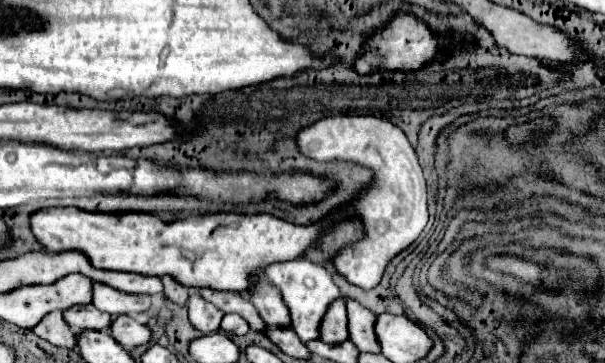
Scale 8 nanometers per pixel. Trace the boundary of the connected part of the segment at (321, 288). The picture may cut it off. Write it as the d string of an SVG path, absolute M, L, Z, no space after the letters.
M301 260L301 262L279 262L277 266L269 266L265 276L271 284L275 284L281 290L285 304L289 304L291 322L293 322L291 328L297 332L301 342L319 340L321 320L323 320L327 308L331 306L331 302L337 300L337 296L339 296L339 288L335 286L331 274L321 264Z

